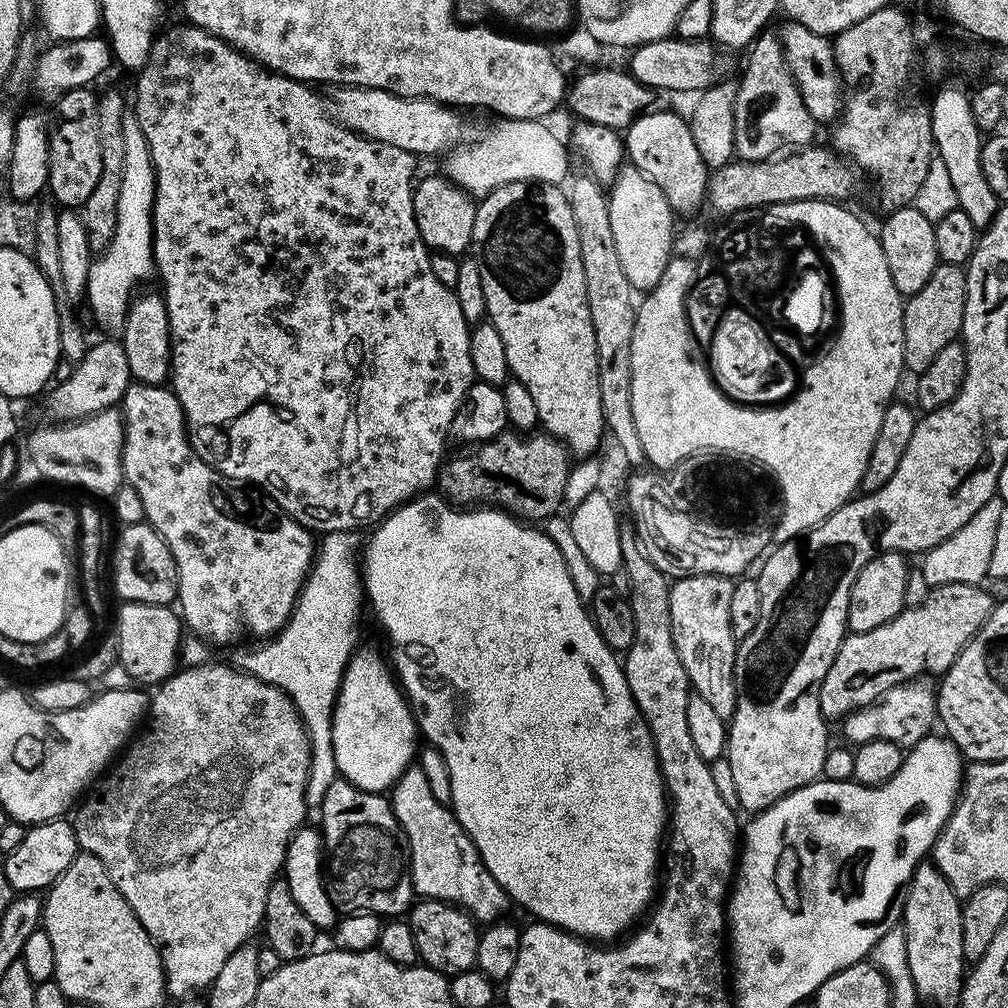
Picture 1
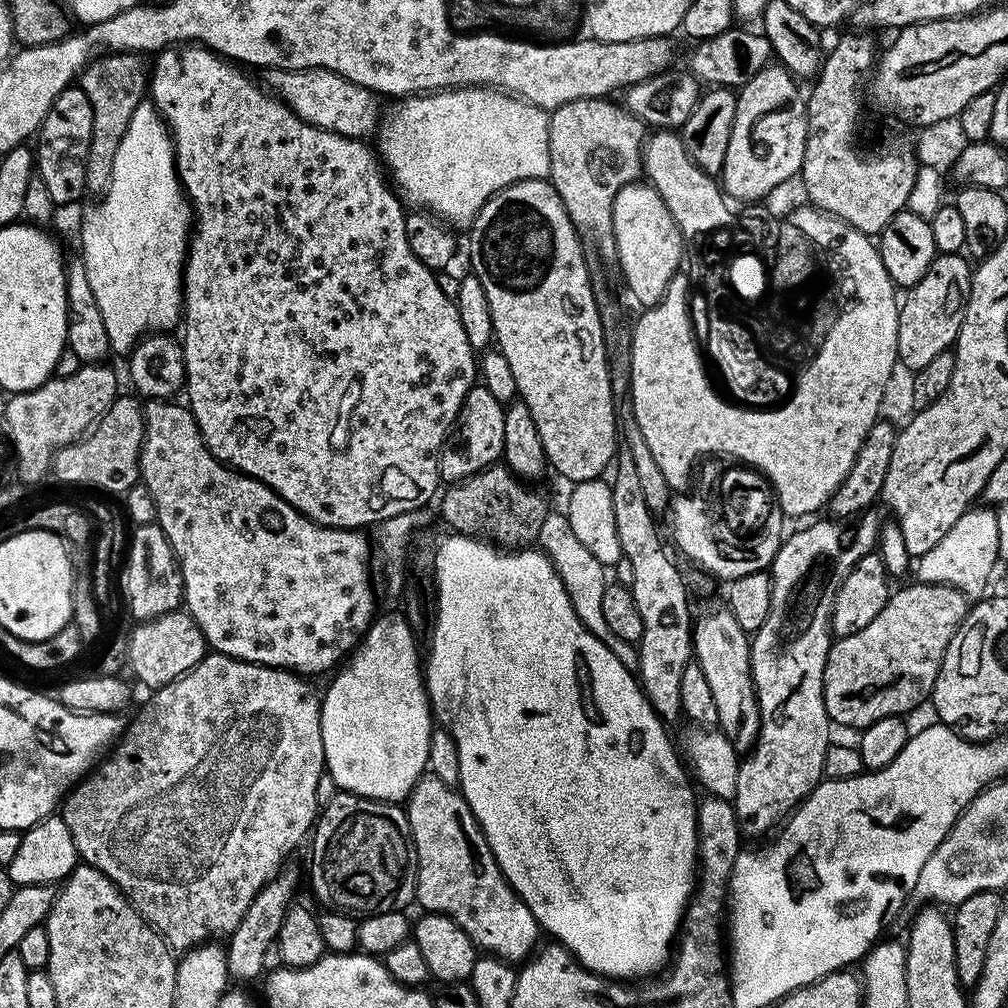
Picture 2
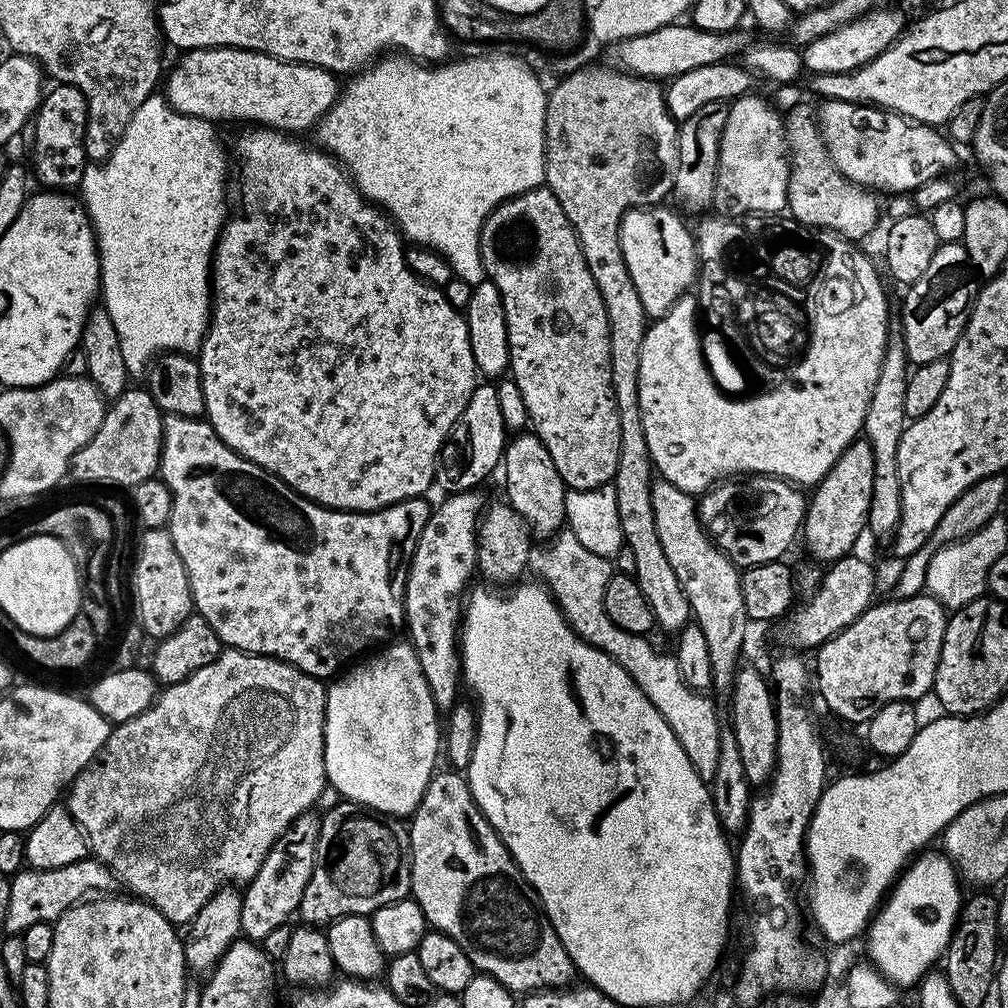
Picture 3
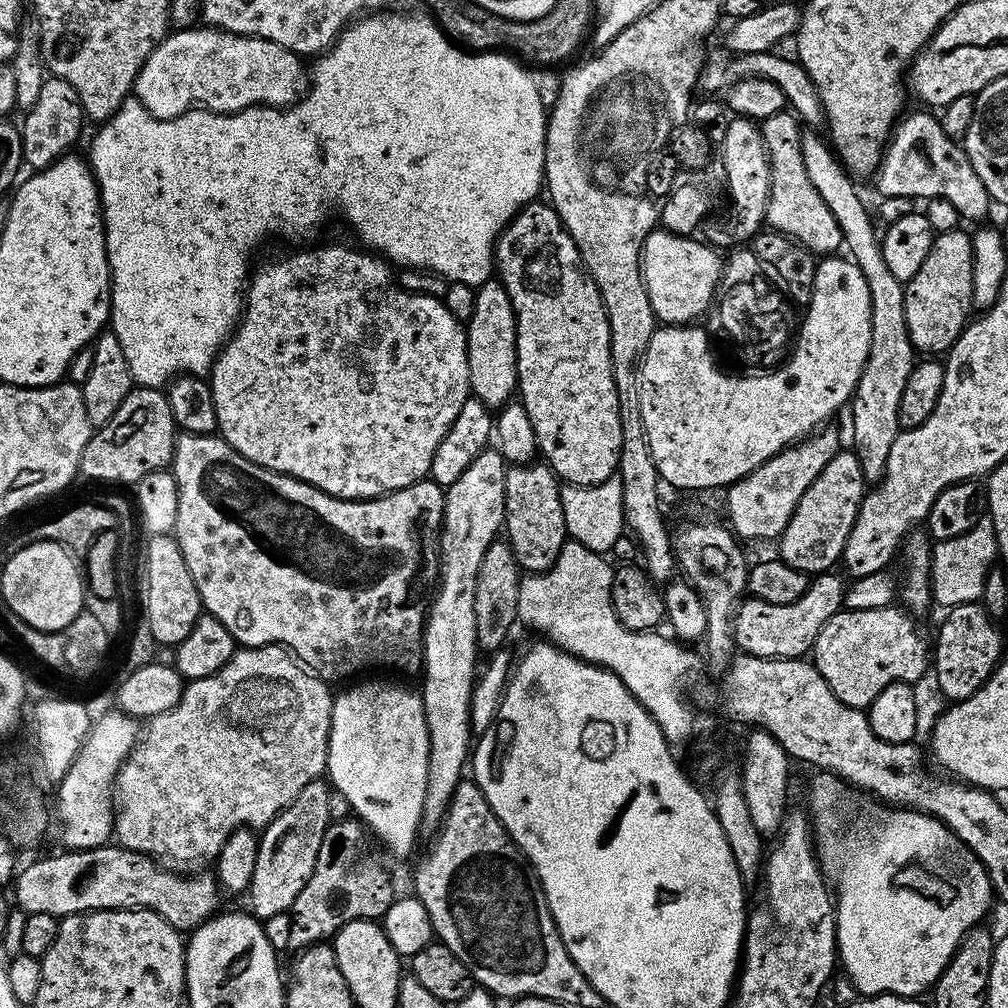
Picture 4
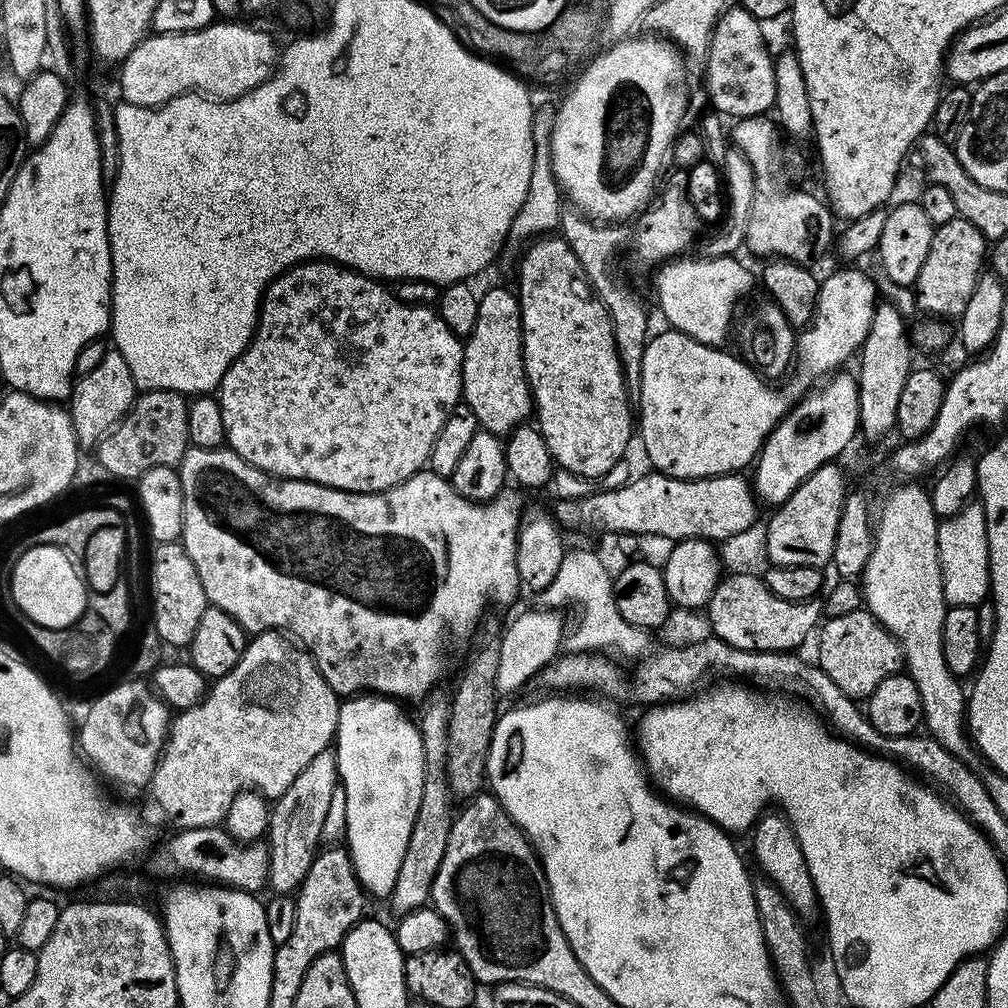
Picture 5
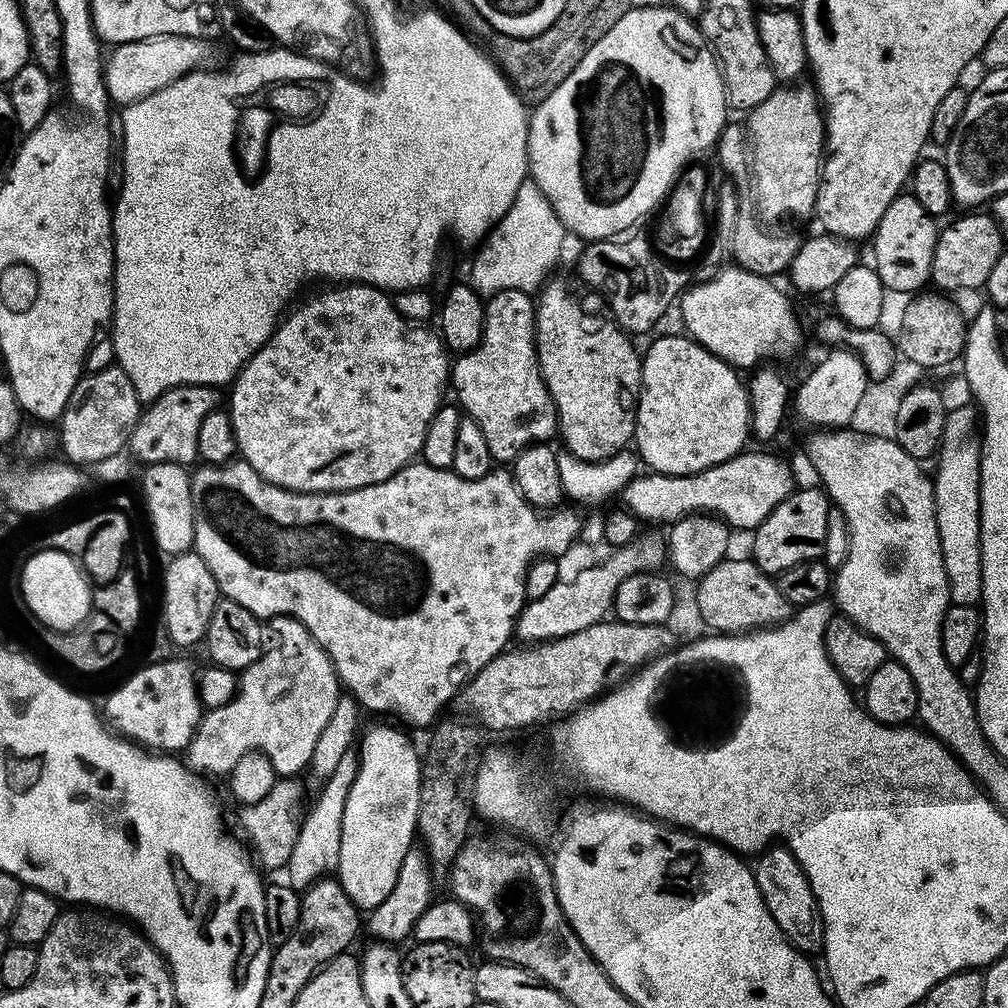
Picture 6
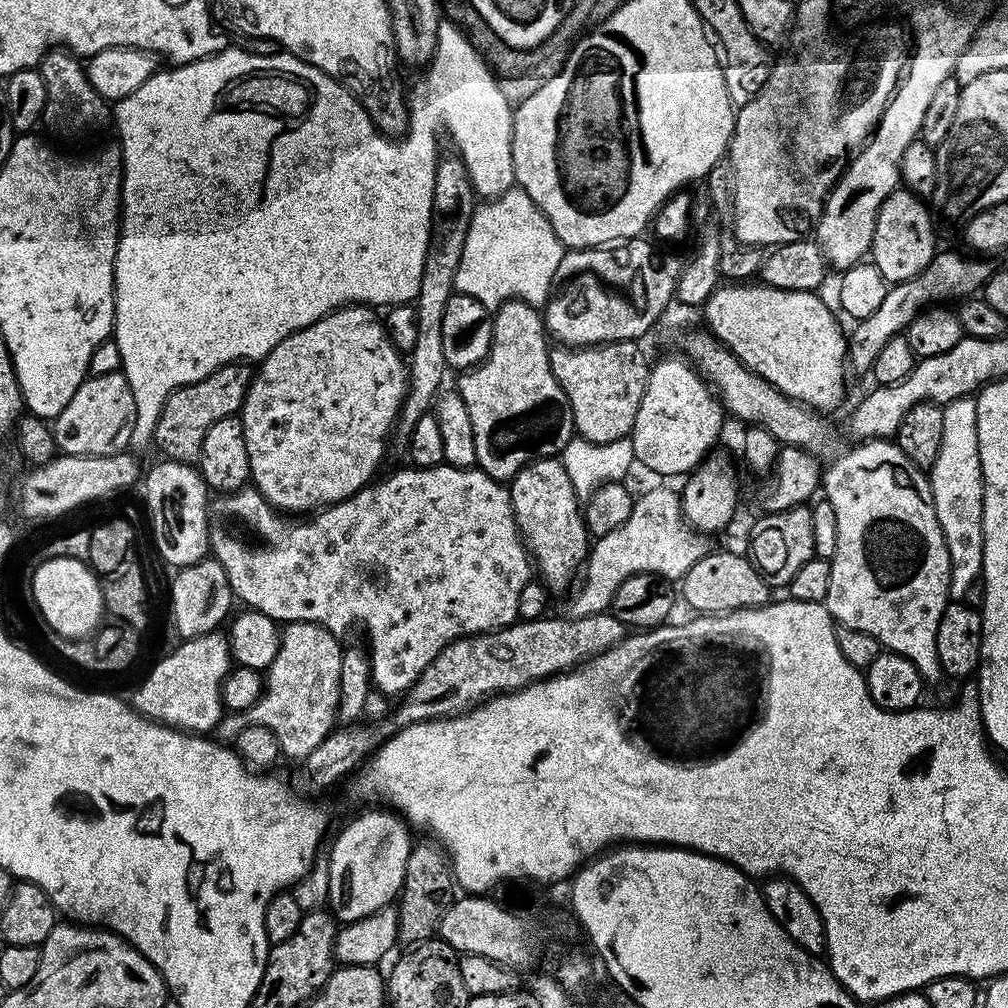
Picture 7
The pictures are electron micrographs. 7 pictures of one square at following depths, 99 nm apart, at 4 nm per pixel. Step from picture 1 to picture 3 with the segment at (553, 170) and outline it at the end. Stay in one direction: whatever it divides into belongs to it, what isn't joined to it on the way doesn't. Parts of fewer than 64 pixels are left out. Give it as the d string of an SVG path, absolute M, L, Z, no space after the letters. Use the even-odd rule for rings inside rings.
M388 54L377 59L355 73L345 88L343 85L339 89L336 105L321 118L314 129L314 135L317 140L315 143L329 156L340 161L365 200L387 213L409 245L420 244L446 257L452 267L453 277L475 286L486 280L480 253L480 231L486 218L504 201L544 184L544 115L548 105L548 92L540 85L539 78L512 56L472 56L469 60L451 60L429 66L403 54Z

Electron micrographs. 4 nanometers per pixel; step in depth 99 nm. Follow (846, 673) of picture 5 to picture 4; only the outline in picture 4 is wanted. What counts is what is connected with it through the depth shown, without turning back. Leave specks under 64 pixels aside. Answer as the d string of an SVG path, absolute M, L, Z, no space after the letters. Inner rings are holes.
M889 606L887 608L849 608L833 614L831 618L818 630L818 638L812 643L810 653L811 663L816 665L818 674L826 678L826 686L834 690L838 702L846 702L846 706L854 706L861 710L867 710L894 682L915 685L916 679L930 668L930 644L924 641L920 628L912 620L903 607Z

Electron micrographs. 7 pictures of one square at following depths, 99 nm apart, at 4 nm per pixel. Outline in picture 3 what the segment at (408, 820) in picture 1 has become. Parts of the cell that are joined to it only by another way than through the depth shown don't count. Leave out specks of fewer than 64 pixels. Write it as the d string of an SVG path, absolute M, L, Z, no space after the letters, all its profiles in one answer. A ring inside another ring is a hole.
M437 771L433 775L432 781L426 786L424 797L420 799L420 805L418 805L416 811L410 817L412 828L409 827L407 833L408 846L412 857L411 899L415 900L416 904L422 910L422 914L428 919L429 925L435 931L454 938L454 942L458 942L458 946L462 946L462 950L466 950L466 958L470 958L470 962L476 967L477 973L502 982L502 986L506 986L514 994L531 994L554 988L569 987L573 983L572 976L575 977L577 975L576 967L572 965L570 954L566 954L566 950L562 946L562 942L558 938L554 926L548 921L548 916L544 913L544 907L540 905L540 900L536 896L536 892L532 889L532 885L528 883L520 867L512 861L510 850L502 843L500 835L492 829L490 822L482 814L480 807L476 805L476 799L472 797L472 791L470 790L467 779L459 771L443 771Z

